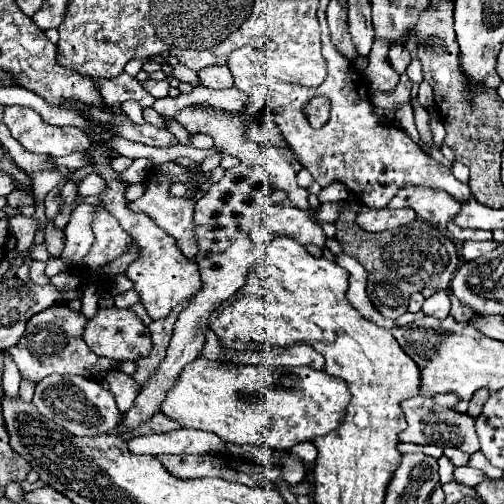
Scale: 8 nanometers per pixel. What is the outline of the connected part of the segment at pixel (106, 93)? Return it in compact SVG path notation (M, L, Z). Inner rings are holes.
M122 72L114 80L100 80L98 88L106 106L122 106L126 100L136 100L142 108L150 108L156 100L142 88L136 78L128 76L126 72Z

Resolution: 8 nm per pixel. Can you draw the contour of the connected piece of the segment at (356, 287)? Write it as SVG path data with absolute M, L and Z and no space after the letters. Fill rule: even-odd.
M338 254L336 264L340 264L350 274L350 278L348 278L348 300L350 300L350 304L358 312L362 312L362 316L366 320L376 322L376 326L386 328L386 330L398 330L396 320L390 320L390 318L386 320L386 318L382 318L382 314L378 314L378 310L374 310L374 304L370 302L370 298L366 294L366 270L364 270L364 266L358 260L350 258L348 254Z

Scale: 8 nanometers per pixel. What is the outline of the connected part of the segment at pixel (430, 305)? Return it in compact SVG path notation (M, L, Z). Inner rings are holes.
M436 292L430 298L424 300L422 312L428 316L436 316L436 318L446 318L450 312L450 300L448 300L448 292Z

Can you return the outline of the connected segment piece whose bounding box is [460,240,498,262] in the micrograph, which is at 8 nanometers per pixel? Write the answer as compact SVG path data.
M492 240L492 242L464 242L462 248L460 248L460 254L462 254L462 260L464 262L470 262L490 250L494 250L498 244Z

